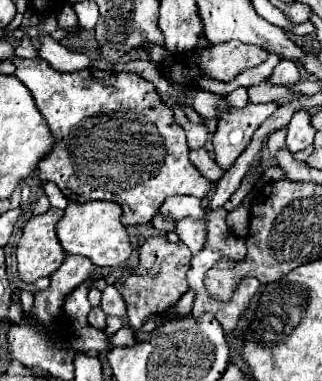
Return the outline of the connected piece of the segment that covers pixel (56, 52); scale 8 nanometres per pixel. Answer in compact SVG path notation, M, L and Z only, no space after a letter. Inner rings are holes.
M43 33L39 40L41 43L38 55L42 59L46 59L54 69L58 69L58 71L82 71L82 69L90 67L90 59L86 55L74 53L74 51L62 47L50 35Z

